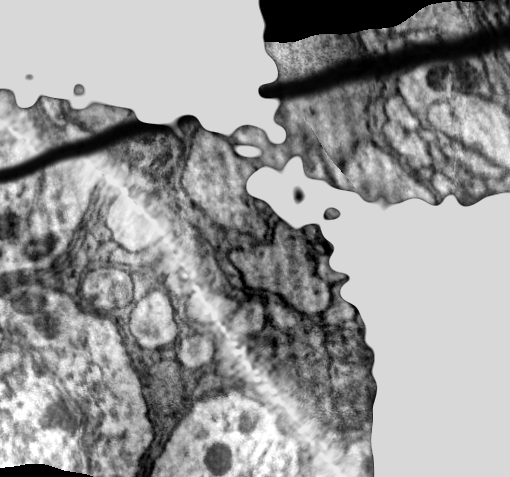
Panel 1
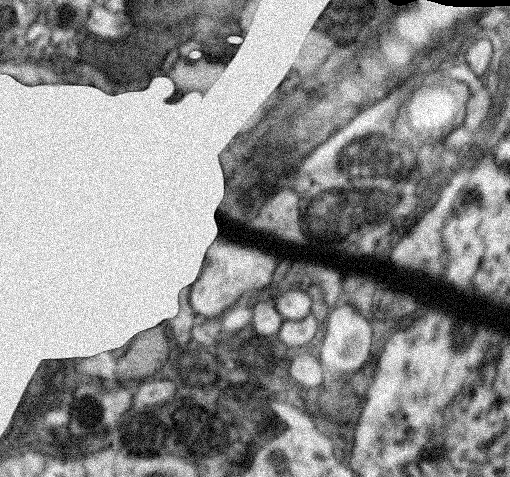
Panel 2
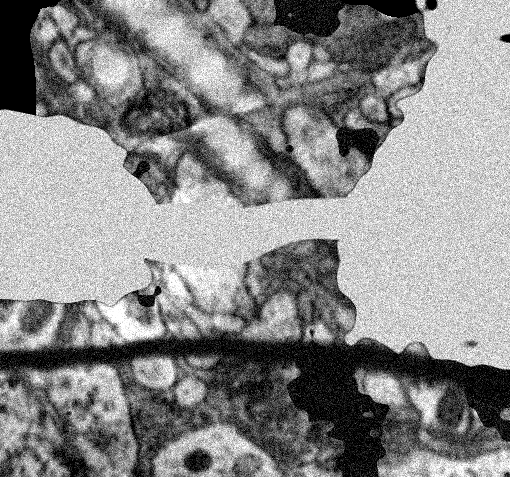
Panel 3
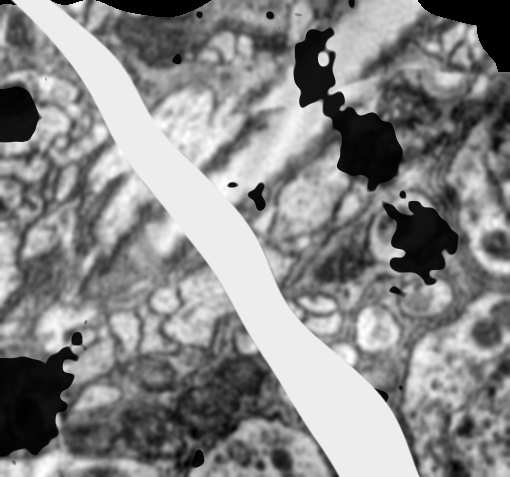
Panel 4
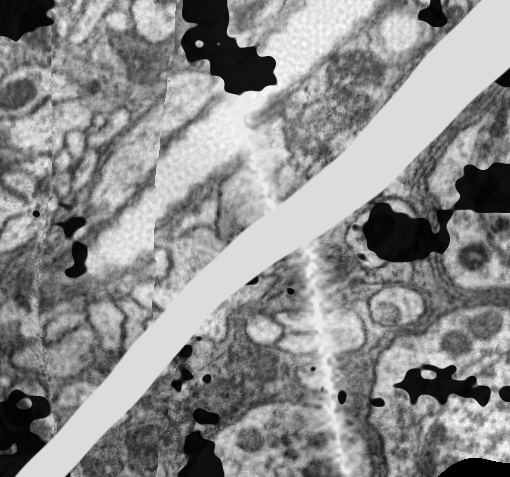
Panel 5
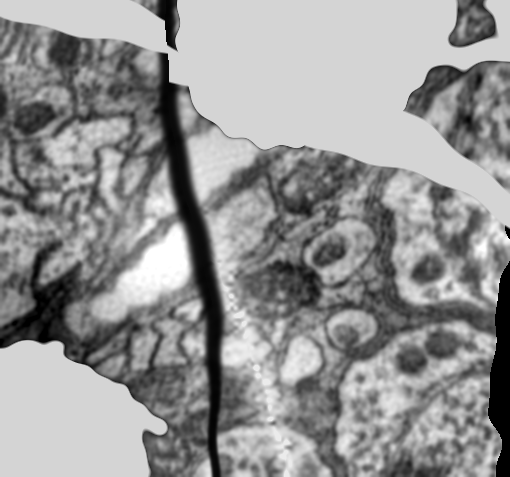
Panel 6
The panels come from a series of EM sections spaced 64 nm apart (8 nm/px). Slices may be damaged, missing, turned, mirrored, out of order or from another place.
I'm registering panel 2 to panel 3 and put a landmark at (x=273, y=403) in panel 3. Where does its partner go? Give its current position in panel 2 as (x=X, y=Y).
(x=254, y=399)

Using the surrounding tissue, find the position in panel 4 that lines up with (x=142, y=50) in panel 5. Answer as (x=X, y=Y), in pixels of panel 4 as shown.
(x=161, y=24)

